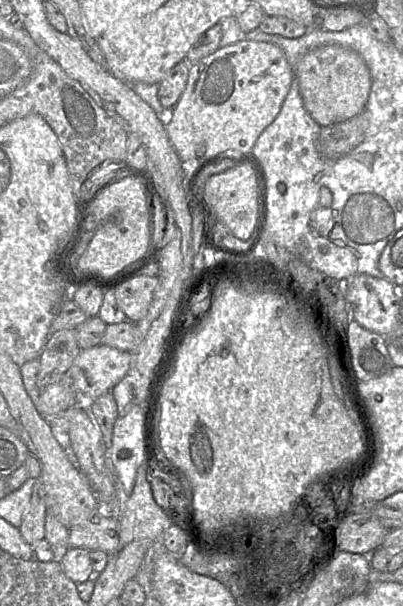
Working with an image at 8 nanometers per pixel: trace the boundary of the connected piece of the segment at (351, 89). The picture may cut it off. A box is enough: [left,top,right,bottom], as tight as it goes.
[294,45,371,125]

